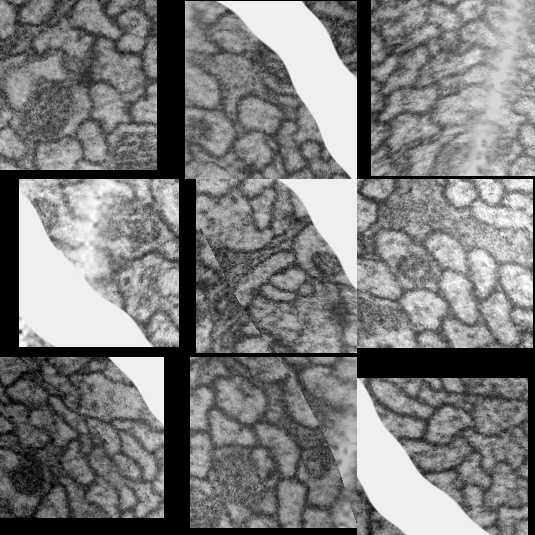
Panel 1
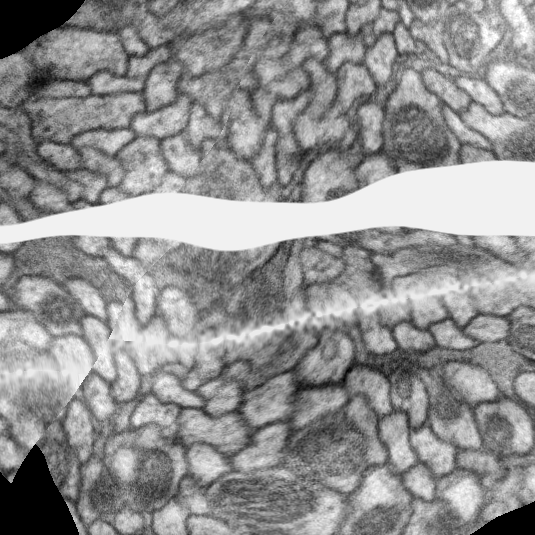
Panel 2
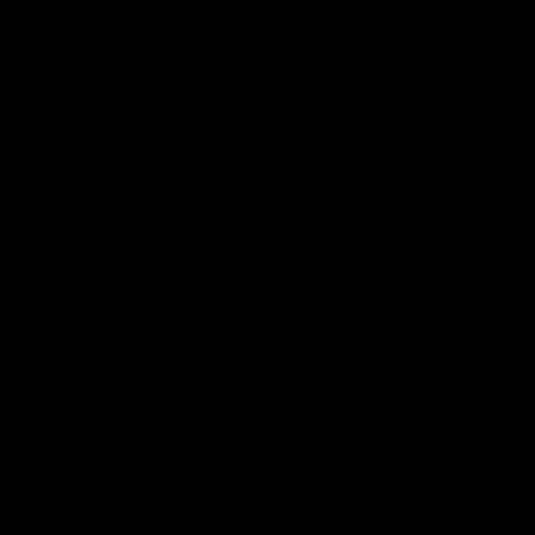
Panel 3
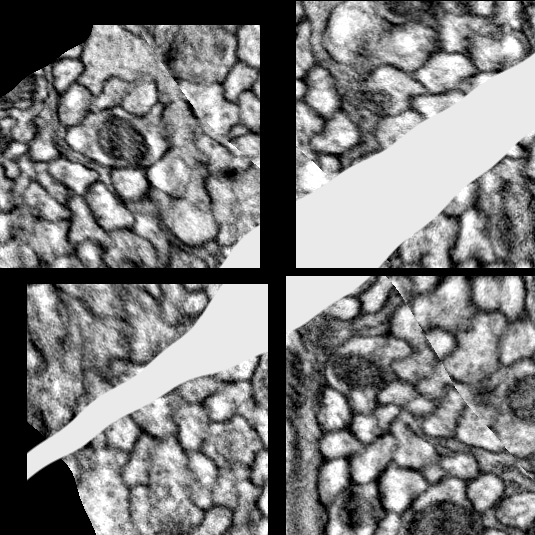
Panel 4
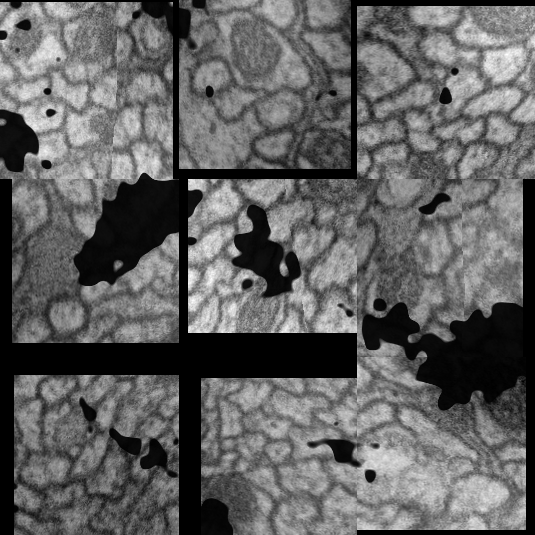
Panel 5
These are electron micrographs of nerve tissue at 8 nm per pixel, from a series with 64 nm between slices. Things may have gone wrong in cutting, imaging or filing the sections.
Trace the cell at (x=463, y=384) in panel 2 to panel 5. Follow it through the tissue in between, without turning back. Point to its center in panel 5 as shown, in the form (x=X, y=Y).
(x=401, y=184)

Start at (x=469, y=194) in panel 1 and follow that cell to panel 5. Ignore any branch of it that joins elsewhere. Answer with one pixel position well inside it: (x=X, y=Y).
(x=67, y=317)

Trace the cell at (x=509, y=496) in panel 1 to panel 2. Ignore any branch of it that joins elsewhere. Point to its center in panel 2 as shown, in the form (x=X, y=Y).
(x=278, y=80)

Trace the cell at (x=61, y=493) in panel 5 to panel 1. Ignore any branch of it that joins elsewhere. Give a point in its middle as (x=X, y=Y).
(x=470, y=471)

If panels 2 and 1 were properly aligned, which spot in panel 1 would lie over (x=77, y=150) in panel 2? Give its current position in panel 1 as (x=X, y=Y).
(x=116, y=433)

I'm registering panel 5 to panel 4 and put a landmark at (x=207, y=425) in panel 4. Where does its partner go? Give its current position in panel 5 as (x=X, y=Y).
(x=80, y=457)

